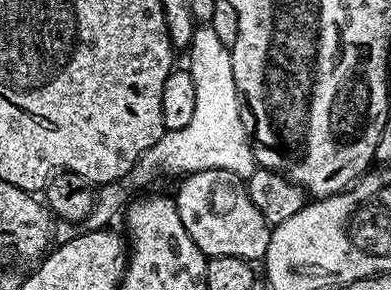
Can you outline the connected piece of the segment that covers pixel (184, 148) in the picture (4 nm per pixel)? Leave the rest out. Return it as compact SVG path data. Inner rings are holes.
M210 26L197 27L187 49L186 71L194 78L194 115L182 130L165 132L146 154L130 169L121 180L103 185L96 197L96 205L86 221L92 230L104 230L116 215L125 211L126 205L137 194L143 193L148 183L159 172L201 172L218 170L233 178L246 178L257 170L257 162L251 150L249 134L242 122L242 101L236 91L232 49L223 44ZM136 192L136 193L135 193Z

